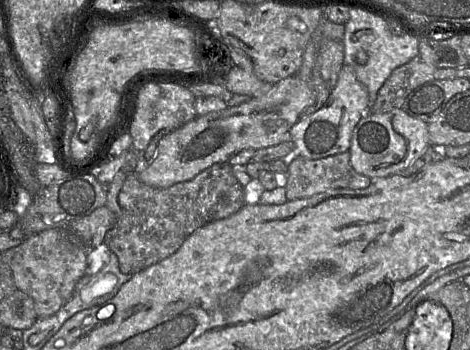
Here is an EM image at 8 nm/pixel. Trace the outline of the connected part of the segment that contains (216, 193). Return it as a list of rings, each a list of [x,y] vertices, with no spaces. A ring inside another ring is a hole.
[[[218,163],[203,170],[191,180],[168,188],[145,185],[139,180],[137,173],[131,173],[118,195],[118,203],[121,208],[120,217],[106,233],[104,243],[118,258],[121,273],[134,275],[175,253],[187,237],[199,228],[238,212],[245,205],[245,193],[244,187],[234,175],[234,168],[229,163]]]

